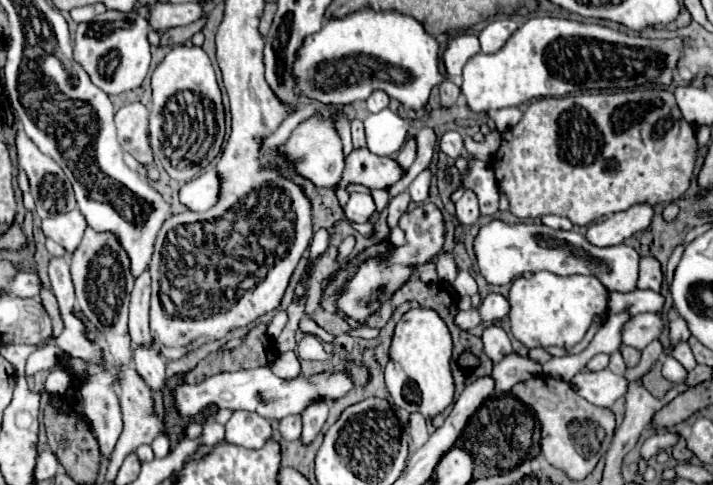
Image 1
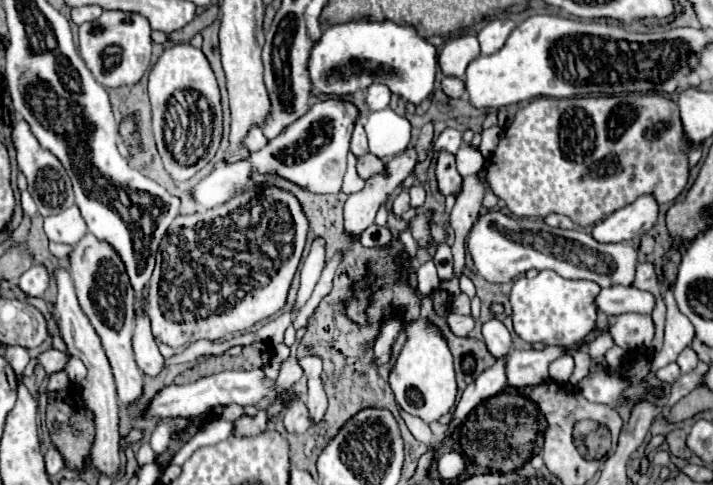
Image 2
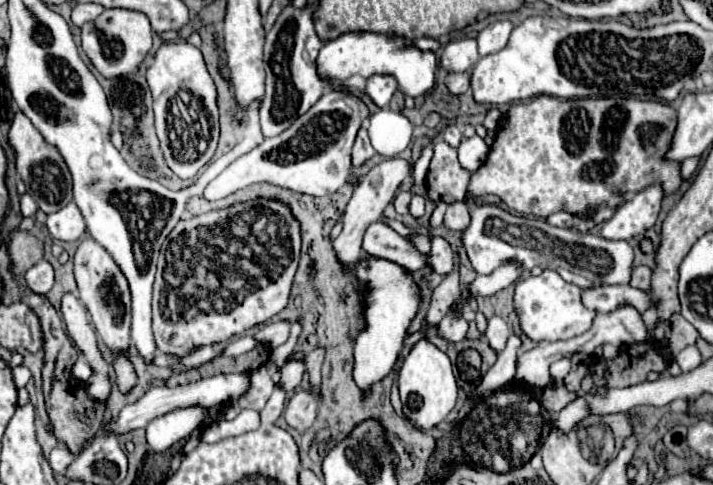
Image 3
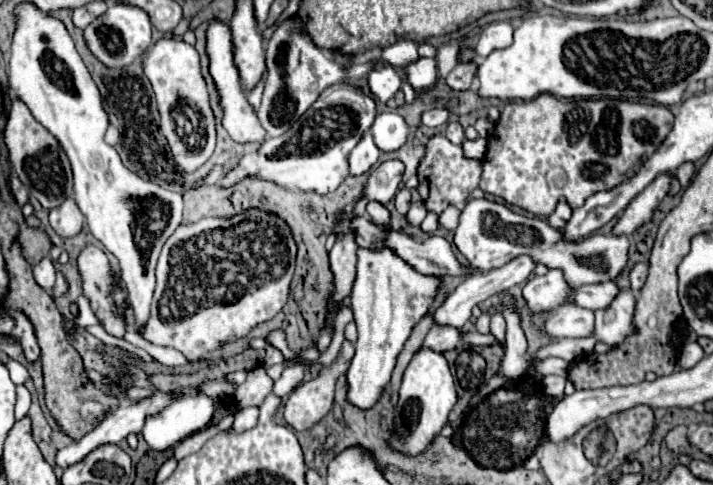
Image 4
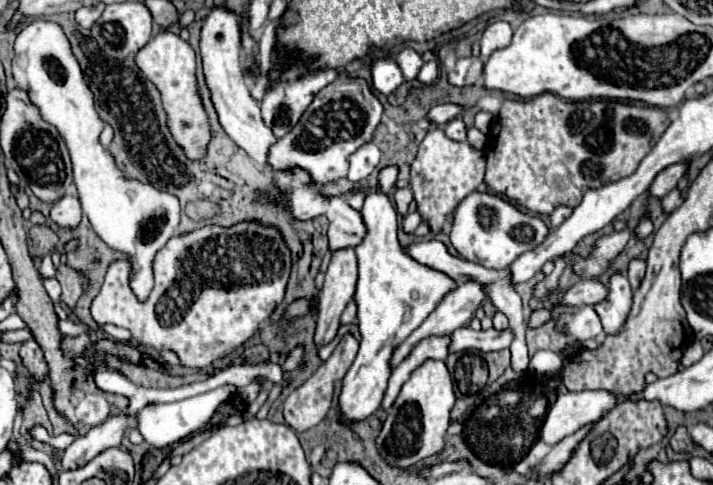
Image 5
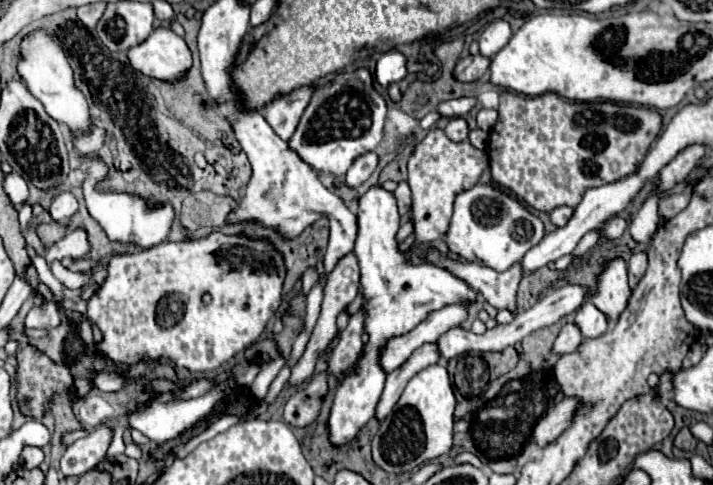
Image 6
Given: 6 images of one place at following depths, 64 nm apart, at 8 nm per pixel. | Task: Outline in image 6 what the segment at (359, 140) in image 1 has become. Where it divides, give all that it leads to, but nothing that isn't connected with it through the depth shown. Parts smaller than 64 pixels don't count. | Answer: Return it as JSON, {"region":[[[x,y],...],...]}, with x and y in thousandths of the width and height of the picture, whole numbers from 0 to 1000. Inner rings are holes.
{"region":[[[527,313],[508,318],[508,326],[499,326],[496,338],[491,342],[491,351],[485,355],[482,375],[485,375],[491,388],[499,388],[499,384],[505,384],[511,371],[519,367],[519,359],[527,351],[527,342],[530,342],[530,318],[527,318]]]}

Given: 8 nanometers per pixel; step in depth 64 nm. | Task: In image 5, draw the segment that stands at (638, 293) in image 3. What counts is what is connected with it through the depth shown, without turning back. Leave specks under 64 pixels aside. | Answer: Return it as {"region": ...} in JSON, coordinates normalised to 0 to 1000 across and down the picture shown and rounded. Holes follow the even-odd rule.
{"region":[[[813,577],[794,602],[791,623],[797,631],[833,631],[850,619],[850,606],[853,606],[850,586],[836,581],[836,577]]]}

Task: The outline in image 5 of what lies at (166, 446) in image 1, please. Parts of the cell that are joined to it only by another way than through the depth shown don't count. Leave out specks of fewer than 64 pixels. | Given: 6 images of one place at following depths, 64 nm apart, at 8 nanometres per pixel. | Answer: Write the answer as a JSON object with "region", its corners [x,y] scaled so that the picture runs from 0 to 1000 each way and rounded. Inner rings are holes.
{"region":[[[311,796],[252,829],[241,829],[241,833],[216,833],[216,837],[205,837],[194,849],[194,887],[202,899],[202,907],[216,920],[216,924],[233,924],[238,915],[247,915],[258,903],[264,903],[266,895],[283,887],[292,878],[297,854],[303,849],[303,841],[331,808],[328,796]]]}

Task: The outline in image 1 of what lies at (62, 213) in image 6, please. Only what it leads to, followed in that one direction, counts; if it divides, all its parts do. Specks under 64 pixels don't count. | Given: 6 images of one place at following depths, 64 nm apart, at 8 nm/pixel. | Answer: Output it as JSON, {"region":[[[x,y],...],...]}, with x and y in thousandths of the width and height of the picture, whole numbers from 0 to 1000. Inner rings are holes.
{"region":[[[101,433],[93,441],[81,441],[76,449],[59,454],[62,482],[73,491],[79,503],[84,503],[93,515],[93,528],[101,528],[104,515],[109,511],[118,470],[121,470],[121,454],[112,441],[112,433]]]}

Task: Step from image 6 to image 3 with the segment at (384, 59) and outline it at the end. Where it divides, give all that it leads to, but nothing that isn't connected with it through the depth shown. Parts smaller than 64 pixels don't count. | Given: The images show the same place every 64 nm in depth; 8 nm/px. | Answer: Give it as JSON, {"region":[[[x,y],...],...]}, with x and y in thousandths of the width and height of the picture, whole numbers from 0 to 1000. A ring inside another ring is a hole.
{"region":[[[522,157],[513,173],[513,194],[530,223],[541,223],[555,190],[555,165],[550,157]]]}

